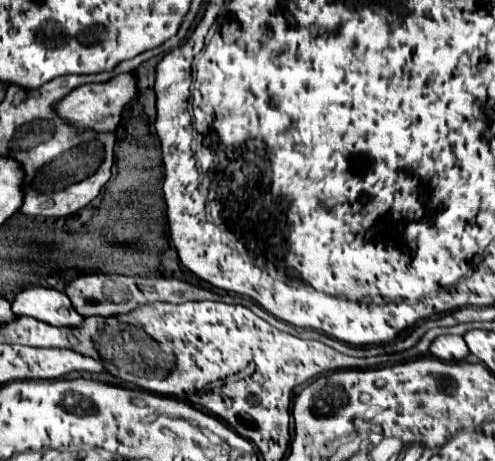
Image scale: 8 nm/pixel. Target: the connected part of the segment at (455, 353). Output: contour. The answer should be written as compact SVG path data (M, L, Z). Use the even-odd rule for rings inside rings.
M438 336L432 346L430 346L430 354L436 356L438 360L464 360L470 350L464 342L462 336Z

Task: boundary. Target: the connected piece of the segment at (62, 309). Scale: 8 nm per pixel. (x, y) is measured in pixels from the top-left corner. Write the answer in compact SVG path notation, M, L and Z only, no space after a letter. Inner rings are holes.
M30 288L20 292L14 302L12 310L18 316L32 316L36 320L42 320L50 326L66 326L66 328L78 328L84 322L84 316L80 316L70 298L64 292L58 292L54 288Z

